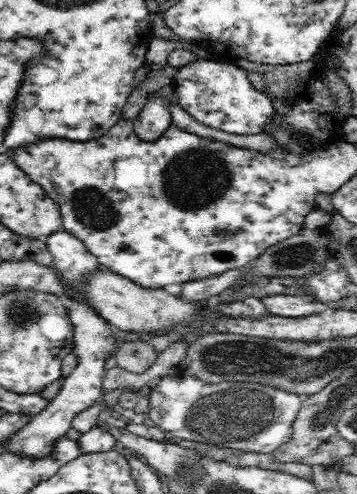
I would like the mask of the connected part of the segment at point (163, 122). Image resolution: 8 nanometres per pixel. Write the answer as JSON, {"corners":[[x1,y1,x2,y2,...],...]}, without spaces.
{"corners":[[152,94,146,105,135,119,135,131,142,141,156,141,160,139,166,129,172,125,169,100,161,95]]}

